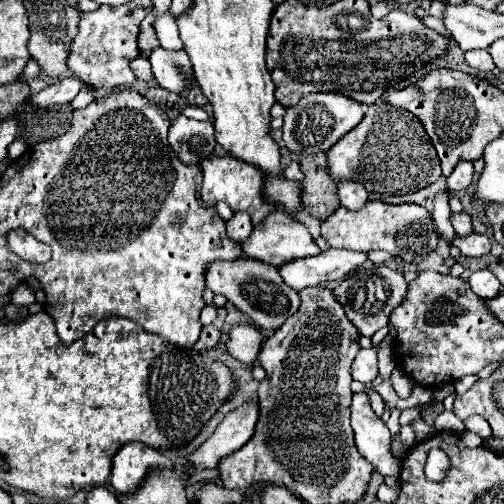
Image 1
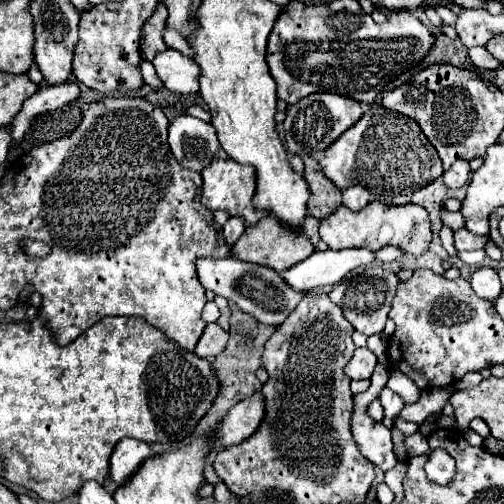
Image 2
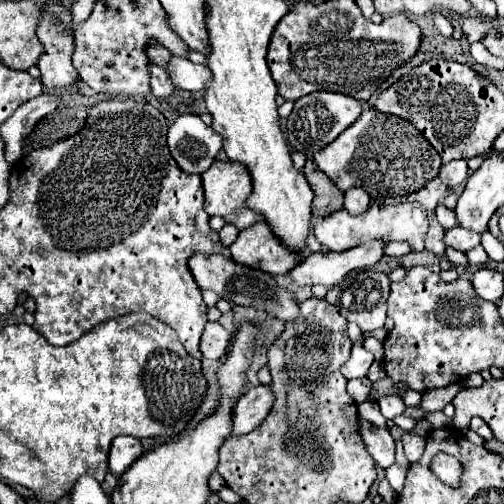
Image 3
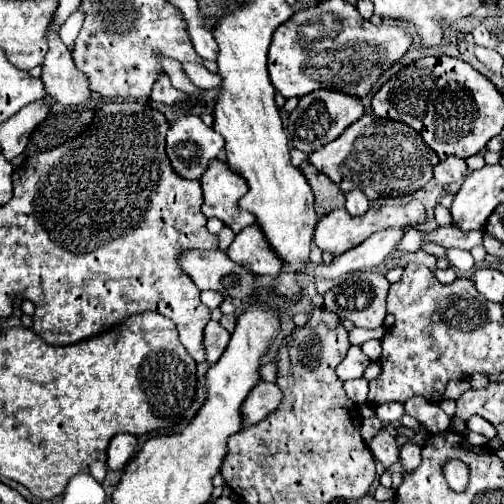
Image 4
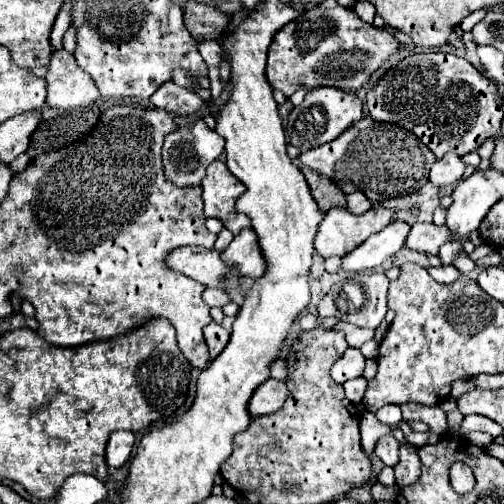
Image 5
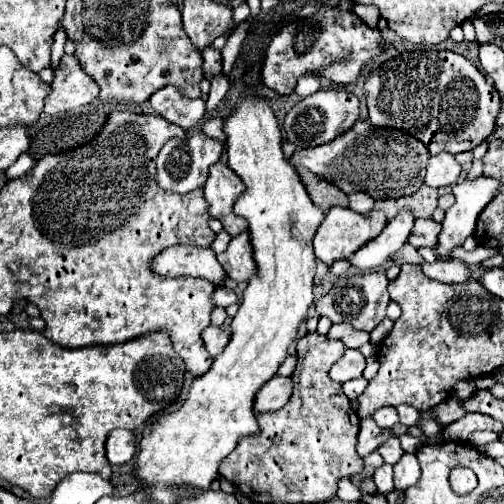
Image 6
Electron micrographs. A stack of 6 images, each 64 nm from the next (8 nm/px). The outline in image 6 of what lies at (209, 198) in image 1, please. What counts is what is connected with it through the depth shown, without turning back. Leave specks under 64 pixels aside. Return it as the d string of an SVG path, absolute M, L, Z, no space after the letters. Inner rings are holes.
M216 162L210 168L210 176L204 184L204 198L208 202L208 214L224 224L230 236L236 236L248 228L248 222L232 212L236 198L244 192L244 182L224 164Z

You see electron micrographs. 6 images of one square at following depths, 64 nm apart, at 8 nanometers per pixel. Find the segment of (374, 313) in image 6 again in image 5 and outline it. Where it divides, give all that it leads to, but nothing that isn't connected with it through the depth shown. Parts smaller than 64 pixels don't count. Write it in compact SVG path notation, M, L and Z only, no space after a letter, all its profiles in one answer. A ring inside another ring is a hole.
M360 272L356 274L354 278L348 278L348 280L342 280L342 282L336 282L330 292L322 298L320 306L318 306L318 312L320 312L320 318L326 318L326 316L334 316L342 322L350 322L358 328L372 328L376 330L384 316L386 316L386 292L388 292L388 278L384 276L384 272Z

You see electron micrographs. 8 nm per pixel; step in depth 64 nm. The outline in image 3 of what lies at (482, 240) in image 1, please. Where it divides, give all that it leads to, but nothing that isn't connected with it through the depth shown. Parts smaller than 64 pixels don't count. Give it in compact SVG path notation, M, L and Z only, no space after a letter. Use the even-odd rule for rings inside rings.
M456 226L456 228L444 232L444 244L452 246L452 248L456 248L460 252L468 252L468 250L472 250L472 248L476 248L480 244L480 234L470 232L470 230L462 228L462 226Z

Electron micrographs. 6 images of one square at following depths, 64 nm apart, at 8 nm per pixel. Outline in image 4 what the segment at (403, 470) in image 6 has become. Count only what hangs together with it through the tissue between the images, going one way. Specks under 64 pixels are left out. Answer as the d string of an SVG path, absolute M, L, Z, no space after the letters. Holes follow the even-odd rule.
M406 442L400 450L400 458L404 462L404 468L406 472L410 472L412 468L416 468L422 460L422 446L420 444L414 444L414 442Z

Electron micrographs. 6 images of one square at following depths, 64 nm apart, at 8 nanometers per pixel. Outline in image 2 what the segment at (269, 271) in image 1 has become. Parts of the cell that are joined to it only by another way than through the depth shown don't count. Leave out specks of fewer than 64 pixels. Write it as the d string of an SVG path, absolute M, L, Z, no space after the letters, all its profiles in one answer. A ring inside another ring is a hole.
M234 256L224 258L224 260L214 260L214 258L202 258L196 262L196 270L200 276L200 282L206 290L212 290L218 296L224 296L226 300L236 302L236 306L254 316L258 322L268 324L268 326L280 326L290 312L298 306L300 302L300 292L292 290L276 270L260 264L250 264L244 260L238 260Z

